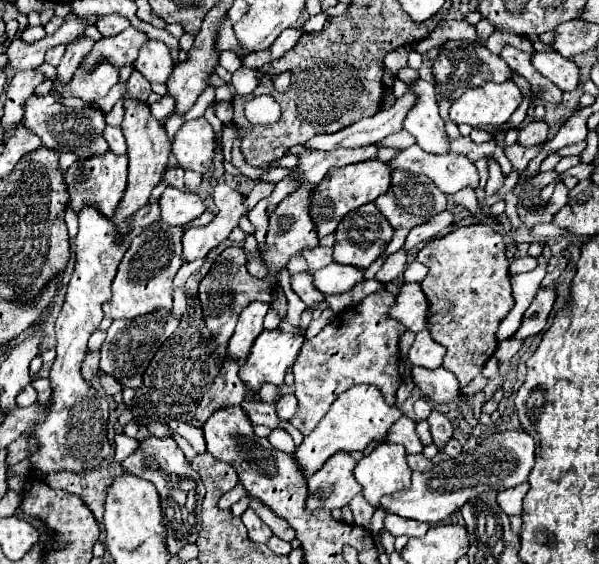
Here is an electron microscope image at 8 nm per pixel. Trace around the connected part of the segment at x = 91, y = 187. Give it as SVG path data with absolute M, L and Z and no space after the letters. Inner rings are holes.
M106 152L104 156L94 156L92 160L80 160L74 162L66 174L66 184L70 190L70 208L80 212L84 204L96 206L104 216L114 216L116 208L124 196L126 184L128 184L128 156L116 156L112 152Z

